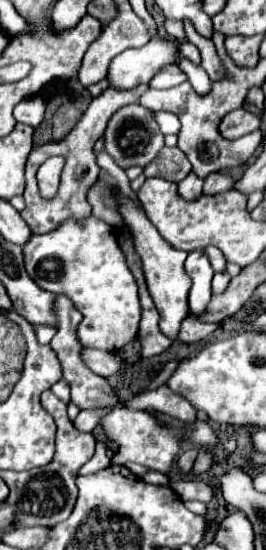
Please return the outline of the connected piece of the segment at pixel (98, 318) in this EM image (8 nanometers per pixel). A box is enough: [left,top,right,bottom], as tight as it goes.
[23,217,141,351]

